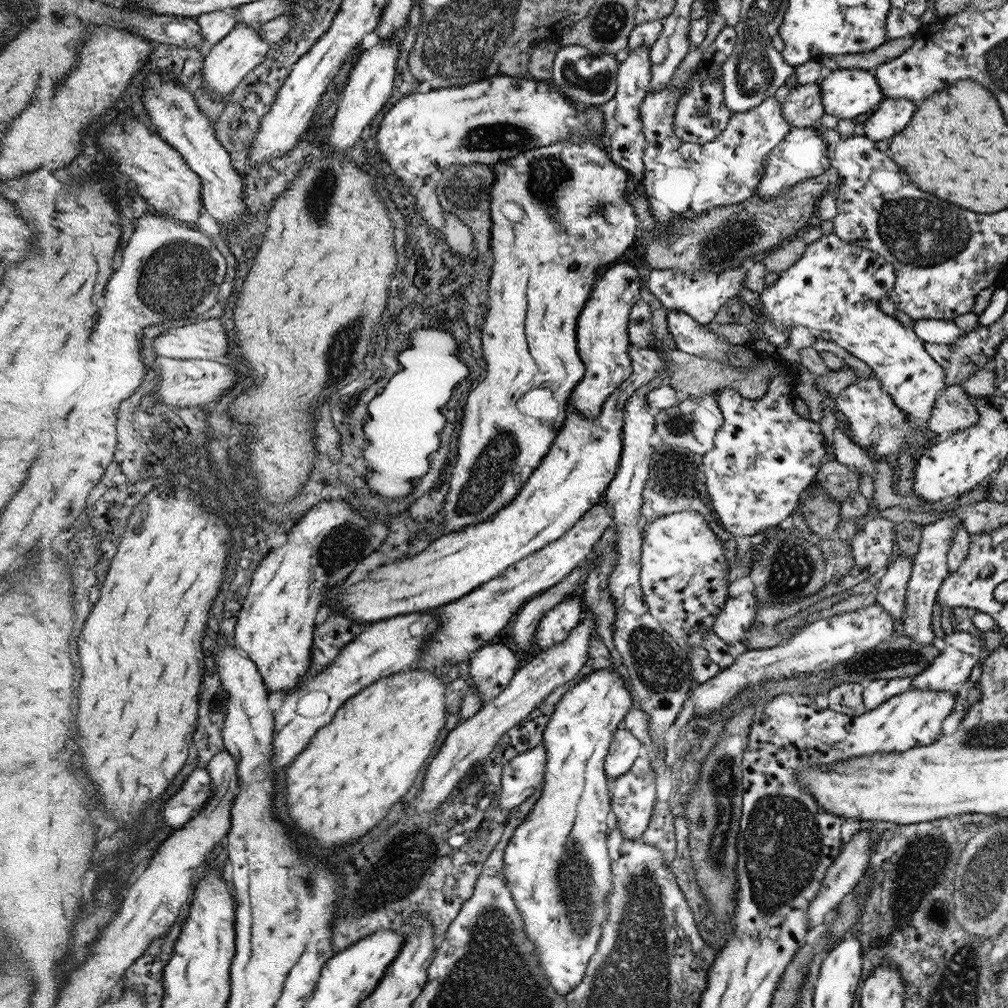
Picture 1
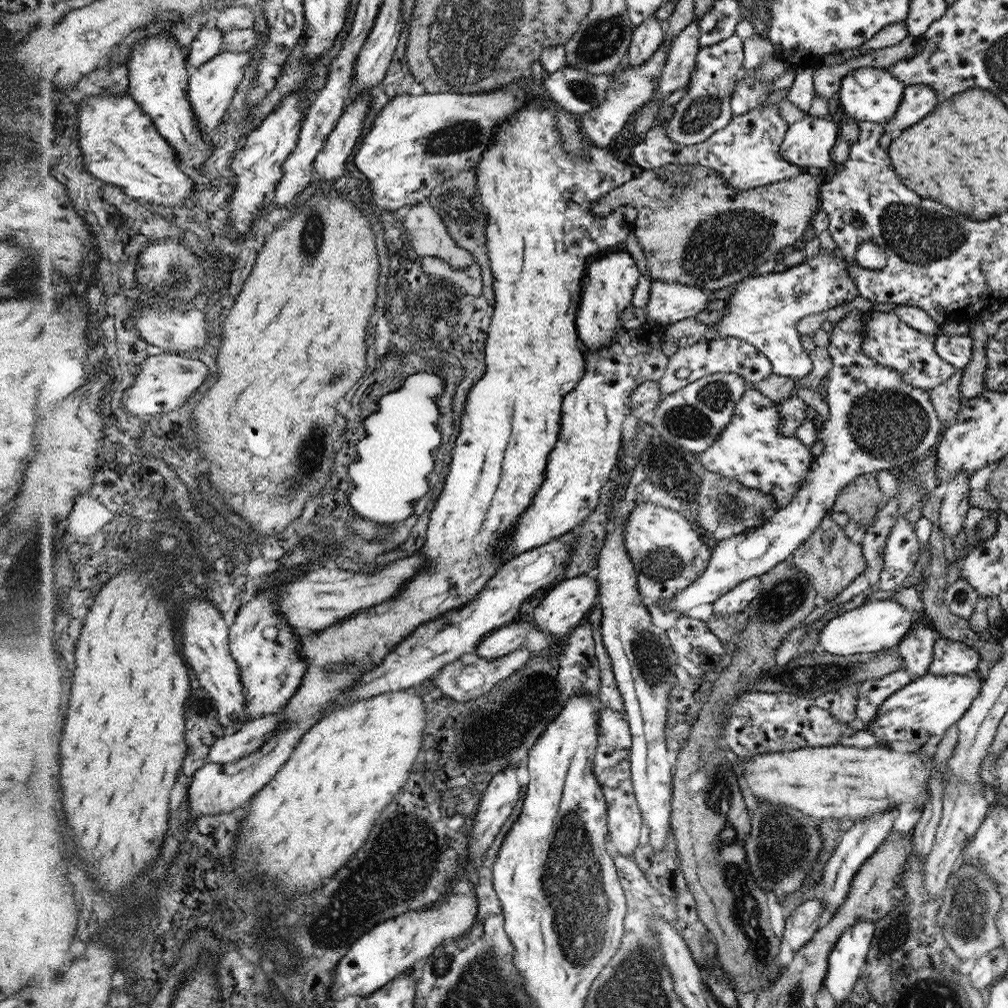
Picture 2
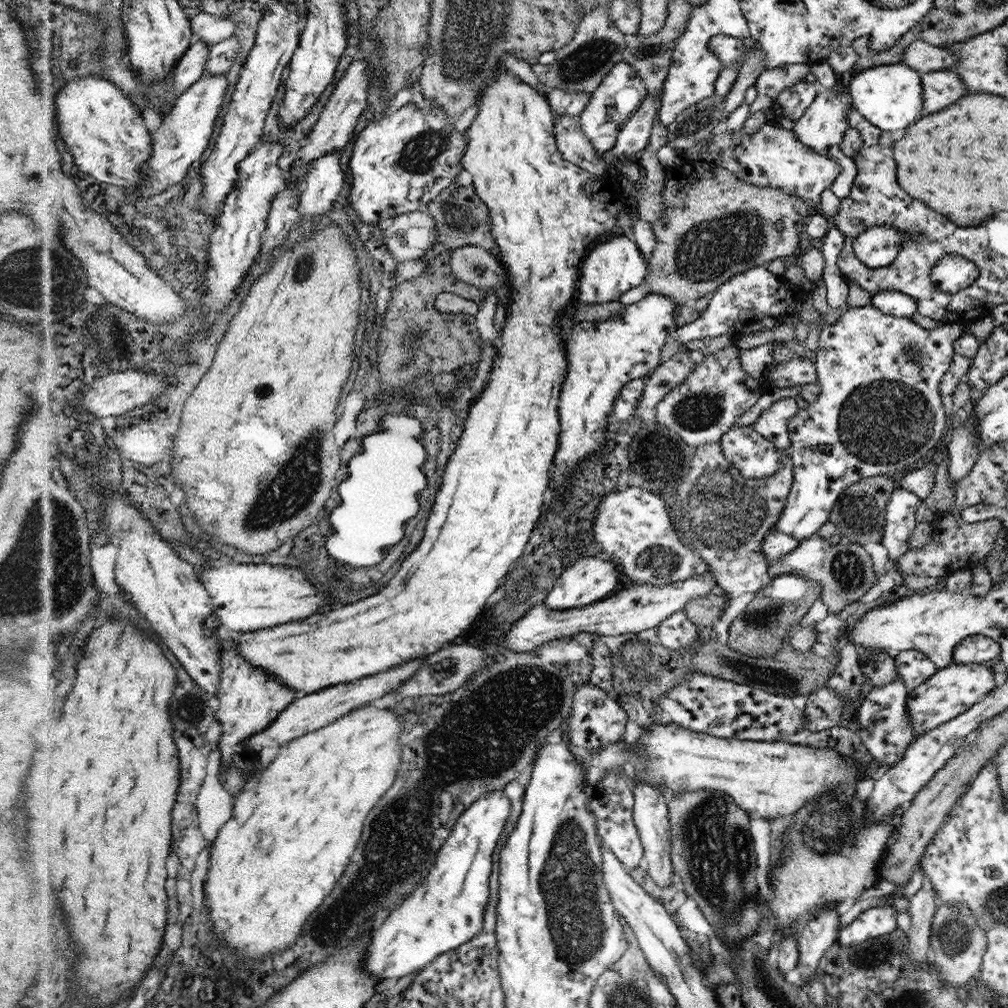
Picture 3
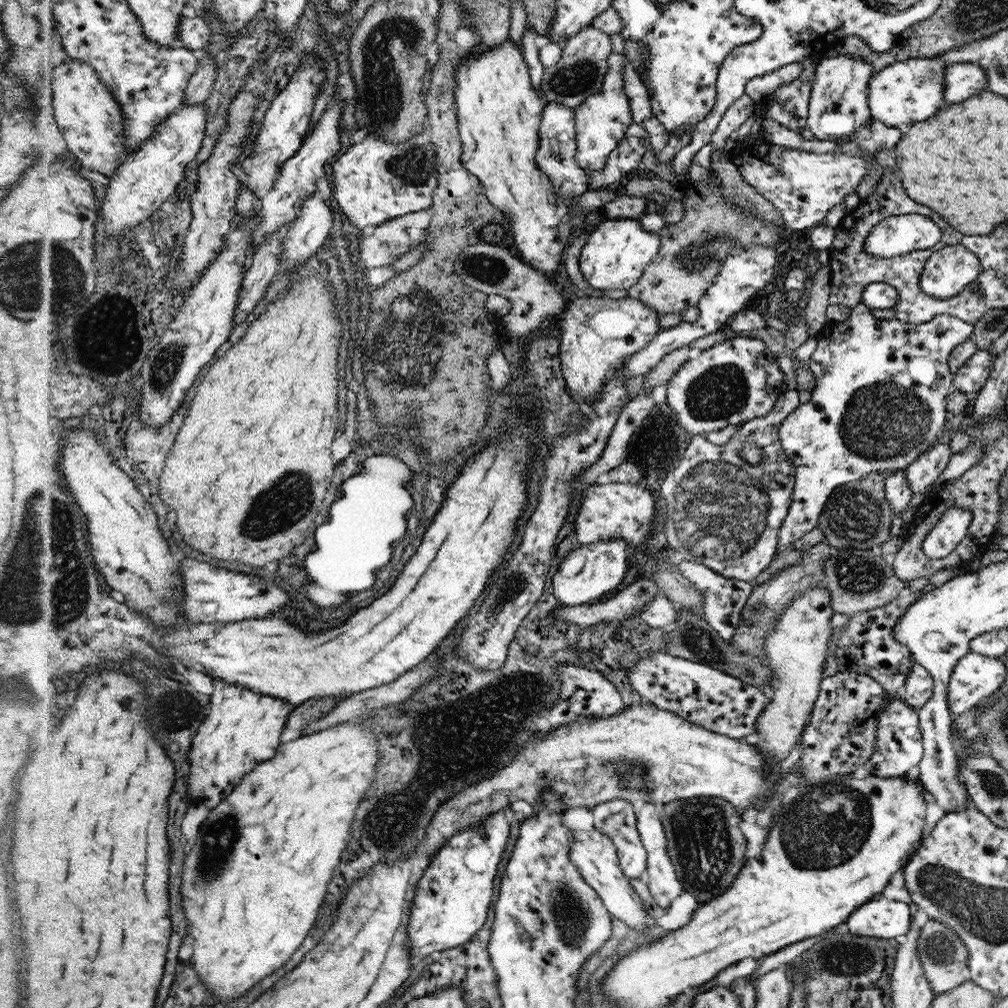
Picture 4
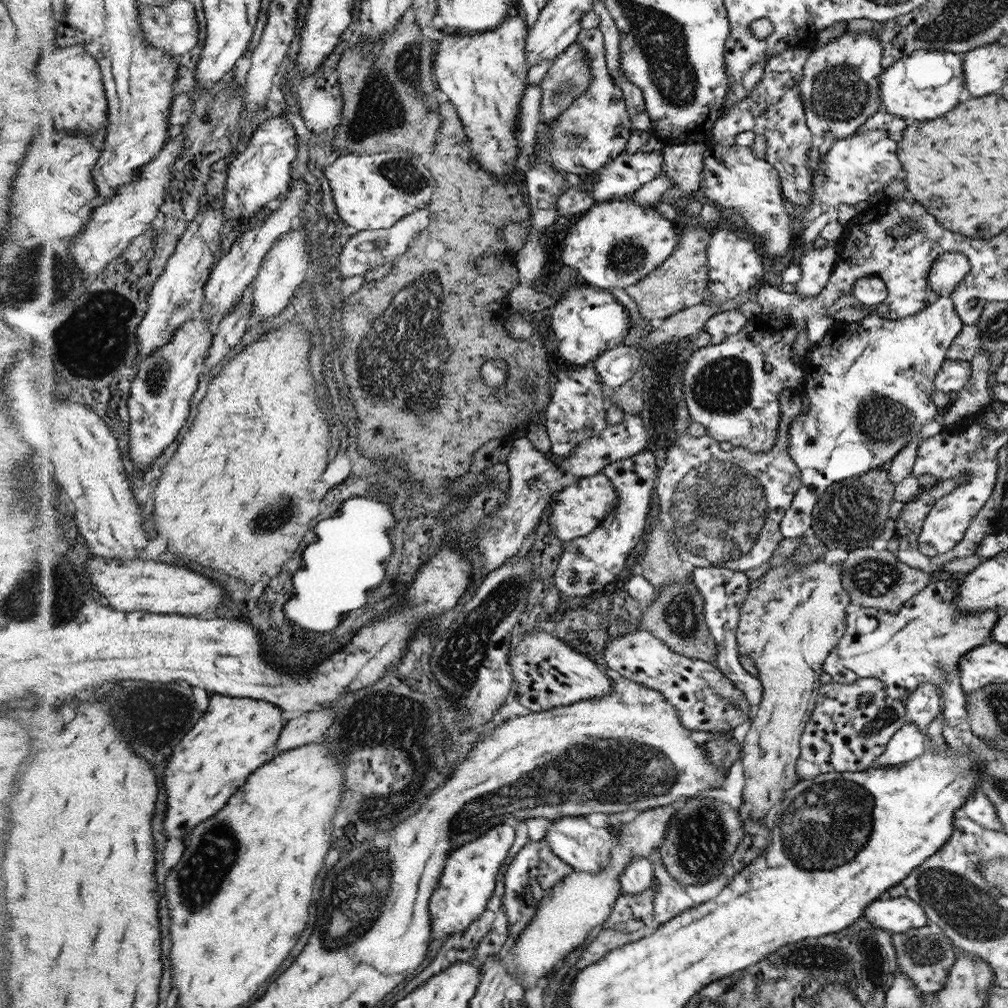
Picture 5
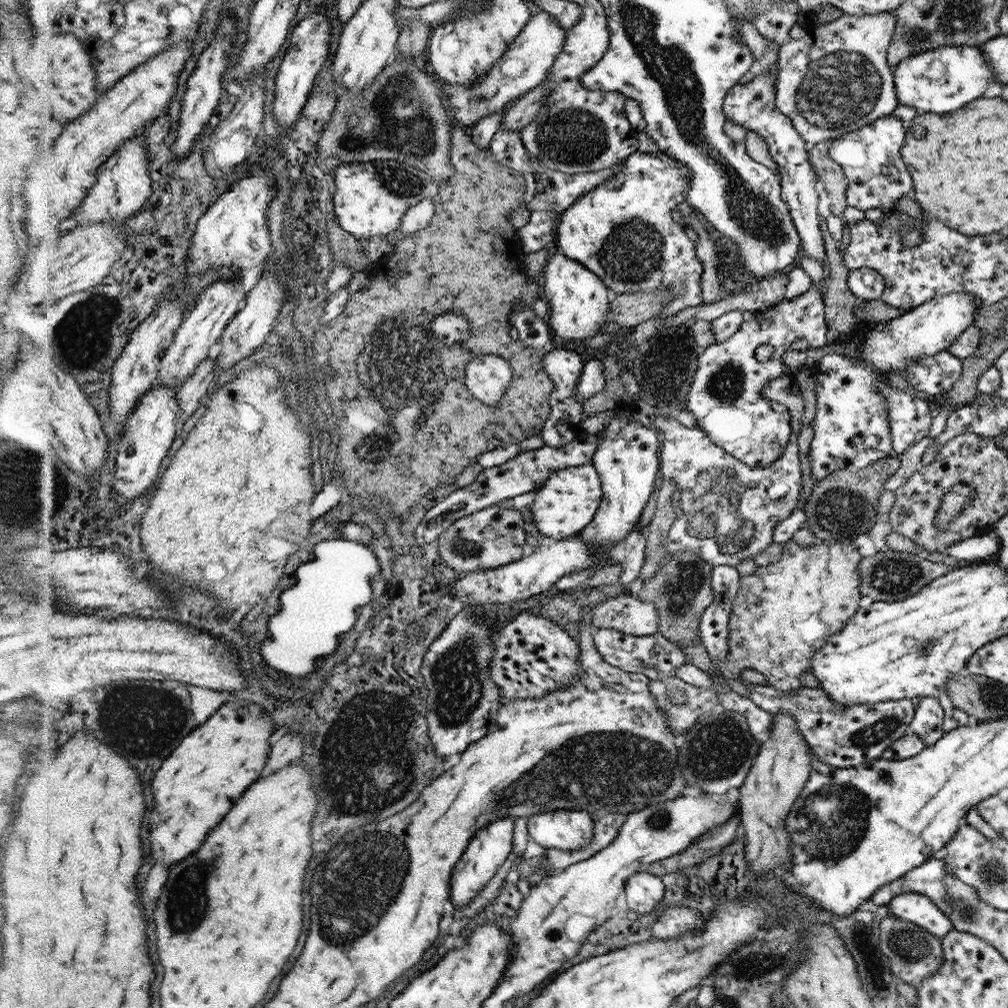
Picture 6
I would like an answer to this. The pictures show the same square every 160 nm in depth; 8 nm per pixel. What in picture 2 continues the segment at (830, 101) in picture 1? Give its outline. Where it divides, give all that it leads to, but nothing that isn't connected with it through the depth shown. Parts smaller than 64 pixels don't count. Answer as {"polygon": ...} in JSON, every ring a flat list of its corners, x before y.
{"polygon":[[860,67,846,73,835,97,835,106,840,112,855,120,866,122,885,122,893,119,905,94,904,83,888,70,876,67]]}

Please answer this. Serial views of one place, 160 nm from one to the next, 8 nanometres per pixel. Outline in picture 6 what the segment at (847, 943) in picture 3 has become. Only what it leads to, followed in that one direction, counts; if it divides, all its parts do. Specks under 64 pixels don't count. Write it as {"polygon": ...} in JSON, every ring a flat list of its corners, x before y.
{"polygon":[[912,892,899,895,884,906,883,910,886,911,886,915,893,914,906,922,918,925,924,932,930,931,940,938,955,930,944,911,926,895]]}

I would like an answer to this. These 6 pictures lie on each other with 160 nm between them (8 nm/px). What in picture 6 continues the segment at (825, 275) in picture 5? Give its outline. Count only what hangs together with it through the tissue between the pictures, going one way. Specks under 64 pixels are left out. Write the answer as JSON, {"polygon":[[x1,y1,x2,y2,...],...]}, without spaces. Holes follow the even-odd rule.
{"polygon":[[811,287,800,296,757,312,752,320,743,322,738,332,722,343,707,347,698,358,687,394,687,409,698,420,698,427,706,431,716,446,723,447,746,465,767,467,774,464,793,436,792,412,786,405,763,397,762,392,773,378,799,372,800,369,789,367,782,357,792,342,802,339,804,332,814,332,804,338,811,348,823,348,828,344,830,330,825,322,823,300,818,290],[763,344,773,348,771,359,764,363,755,358,755,350]]}

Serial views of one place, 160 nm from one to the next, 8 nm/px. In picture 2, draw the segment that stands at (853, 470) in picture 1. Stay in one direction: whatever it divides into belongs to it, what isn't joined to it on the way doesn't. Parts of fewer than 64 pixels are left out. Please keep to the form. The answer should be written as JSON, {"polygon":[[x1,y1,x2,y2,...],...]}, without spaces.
{"polygon":[[875,473,860,474,854,480,844,486,837,494,831,508,831,517,838,526,845,527,849,520,858,522,860,528,866,530,875,521,877,512,882,508,886,498,878,488]]}

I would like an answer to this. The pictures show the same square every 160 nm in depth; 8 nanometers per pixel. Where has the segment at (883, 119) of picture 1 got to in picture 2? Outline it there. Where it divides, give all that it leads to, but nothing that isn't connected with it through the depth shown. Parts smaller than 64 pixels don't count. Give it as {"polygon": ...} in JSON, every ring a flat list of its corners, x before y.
{"polygon":[[914,85,905,88,904,98,901,100,901,104,898,107,897,113,893,116,893,119,885,122,885,129,888,132,896,130,906,130,910,128,912,124,916,124,918,120,922,120,924,116,928,116,938,98,937,94,926,85]]}

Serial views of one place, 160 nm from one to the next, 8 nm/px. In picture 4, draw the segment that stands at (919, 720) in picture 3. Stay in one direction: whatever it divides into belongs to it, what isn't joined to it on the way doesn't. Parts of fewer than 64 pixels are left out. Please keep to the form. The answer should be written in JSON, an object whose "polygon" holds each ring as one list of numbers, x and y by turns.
{"polygon":[[975,652,962,657,949,680,950,712,962,715,994,694,1004,684,1006,670,1004,658]]}

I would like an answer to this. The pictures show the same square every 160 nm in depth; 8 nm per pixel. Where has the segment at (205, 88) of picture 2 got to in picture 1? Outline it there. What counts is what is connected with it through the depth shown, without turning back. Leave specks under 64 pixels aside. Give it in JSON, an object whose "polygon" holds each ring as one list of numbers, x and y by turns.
{"polygon":[[243,25,235,28,208,53,203,75,207,89,213,94,214,102,226,100,226,95,232,96,240,83,243,83,244,79,268,58,273,43,263,37,259,27,262,25]]}

